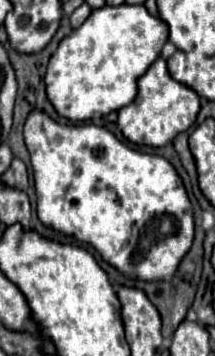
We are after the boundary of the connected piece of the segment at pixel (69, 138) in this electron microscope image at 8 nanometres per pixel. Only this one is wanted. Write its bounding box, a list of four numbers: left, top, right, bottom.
[24,110,194,280]

